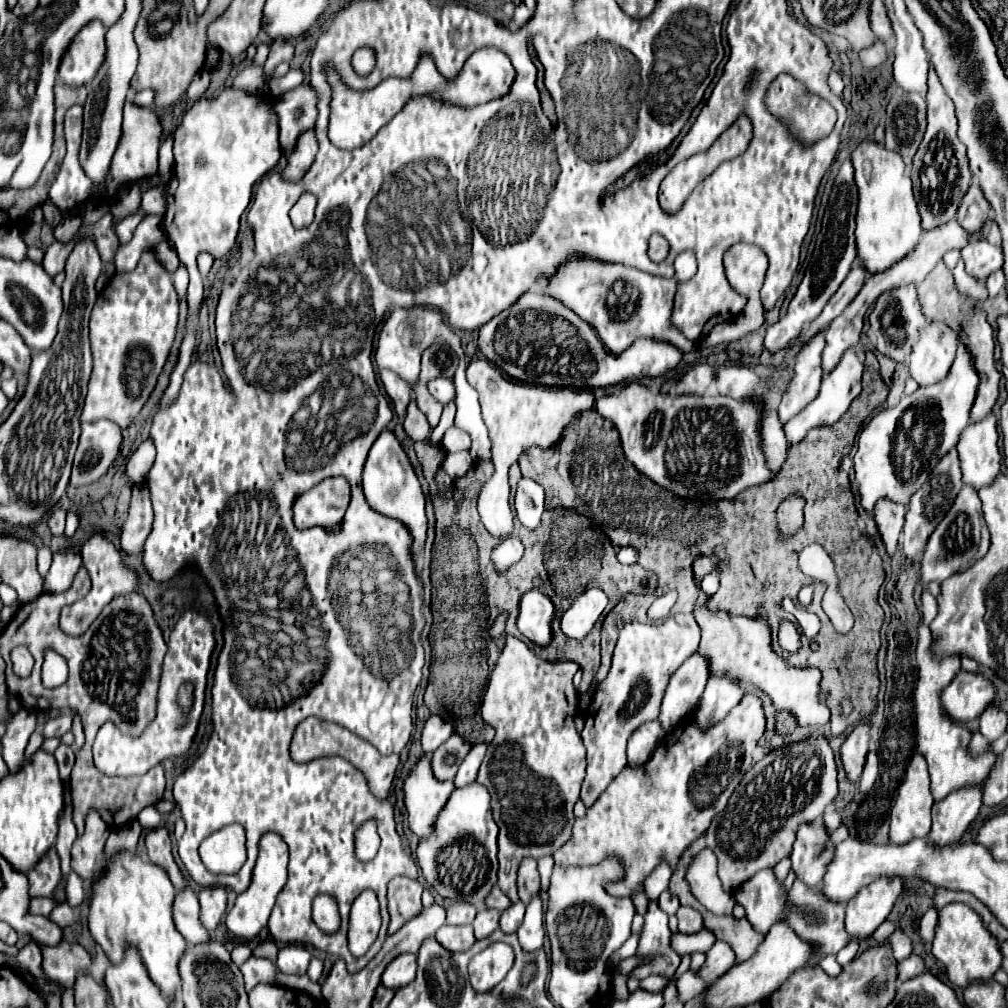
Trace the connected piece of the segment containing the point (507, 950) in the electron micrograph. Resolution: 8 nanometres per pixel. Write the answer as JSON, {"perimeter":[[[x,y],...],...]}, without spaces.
{"perimeter":[[[497,942],[475,954],[469,962],[469,980],[473,990],[487,992],[497,986],[513,966],[513,948]]]}

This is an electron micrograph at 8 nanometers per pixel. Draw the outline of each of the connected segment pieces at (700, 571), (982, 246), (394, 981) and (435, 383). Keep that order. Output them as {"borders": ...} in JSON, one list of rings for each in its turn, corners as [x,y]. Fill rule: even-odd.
{"borders":[[[[701,556],[695,564],[693,564],[693,572],[695,572],[695,580],[697,584],[701,584],[701,580],[711,574],[711,572],[717,572],[719,566],[717,566],[717,558],[713,556]]],[[[985,238],[971,240],[963,250],[961,258],[965,262],[965,268],[971,276],[985,280],[989,274],[997,272],[1003,266],[1003,252],[999,246],[987,242]]],[[[399,954],[383,972],[381,984],[387,988],[401,988],[409,982],[413,982],[417,972],[417,956],[415,954]]],[[[449,378],[431,380],[431,382],[429,382],[429,392],[431,392],[443,406],[449,404],[451,400],[455,400],[455,386],[453,386],[453,380],[449,380]]]]}

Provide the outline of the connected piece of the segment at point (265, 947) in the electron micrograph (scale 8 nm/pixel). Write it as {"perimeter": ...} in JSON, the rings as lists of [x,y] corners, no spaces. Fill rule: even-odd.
{"perimeter":[[[265,940],[263,944],[255,946],[255,956],[265,956],[269,960],[277,960],[277,952],[279,952],[279,944],[273,940]]]}

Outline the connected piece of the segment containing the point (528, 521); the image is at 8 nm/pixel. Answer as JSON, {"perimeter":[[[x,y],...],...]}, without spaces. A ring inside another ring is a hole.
{"perimeter":[[[521,478],[515,492],[515,511],[519,522],[529,530],[535,530],[541,524],[541,514],[545,512],[543,502],[545,502],[543,488],[529,478]]]}

